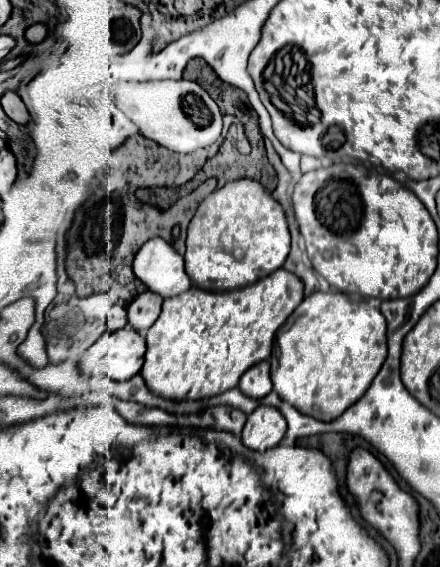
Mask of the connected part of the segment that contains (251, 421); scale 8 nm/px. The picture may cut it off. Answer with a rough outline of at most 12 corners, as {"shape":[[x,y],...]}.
{"shape":[[260,404],[248,414],[242,442],[254,450],[278,446],[286,420]]}

